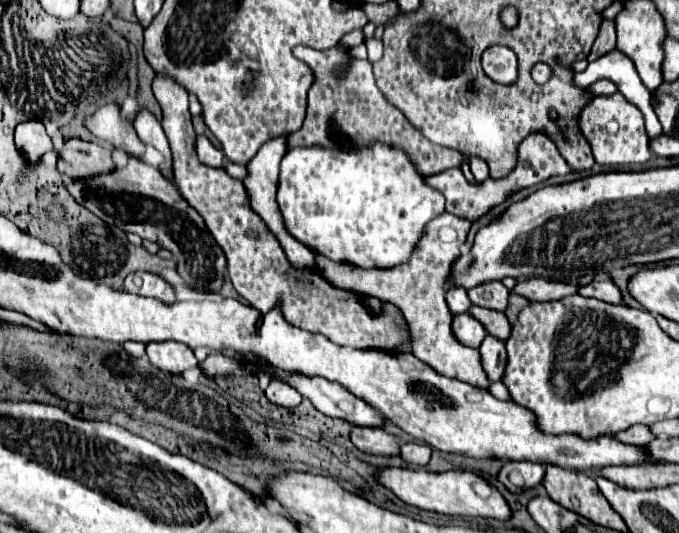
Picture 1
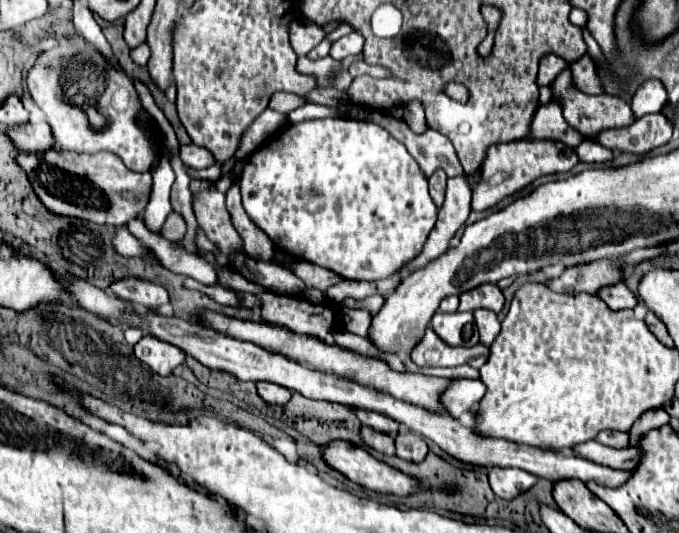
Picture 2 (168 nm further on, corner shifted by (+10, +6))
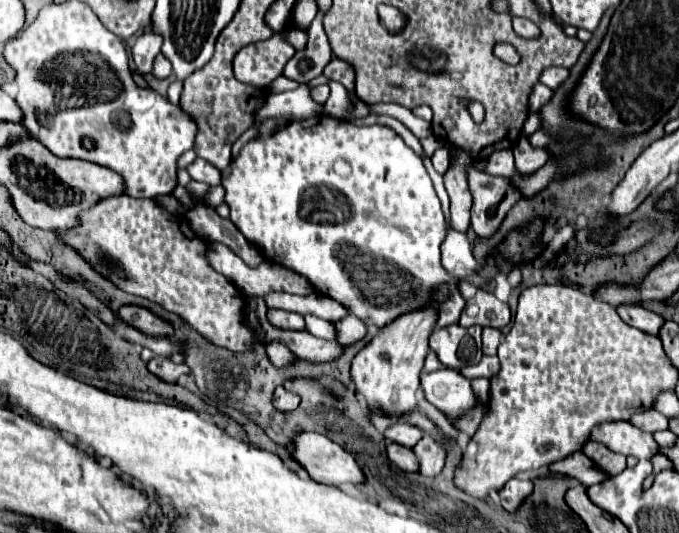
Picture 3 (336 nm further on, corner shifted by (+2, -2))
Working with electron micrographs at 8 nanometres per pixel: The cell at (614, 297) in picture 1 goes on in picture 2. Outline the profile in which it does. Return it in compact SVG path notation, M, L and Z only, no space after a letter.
M616 285L616 287L604 287L604 291L600 291L604 303L612 309L612 311L620 311L620 309L634 309L638 305L636 295L624 285Z

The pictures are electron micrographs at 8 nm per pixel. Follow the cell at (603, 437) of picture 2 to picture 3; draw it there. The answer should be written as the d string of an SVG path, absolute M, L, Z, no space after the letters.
M590 441L590 443L586 443L584 449L586 449L584 453L586 453L602 471L608 471L610 475L618 475L620 471L626 469L626 457L620 455L620 453L610 451L604 443Z

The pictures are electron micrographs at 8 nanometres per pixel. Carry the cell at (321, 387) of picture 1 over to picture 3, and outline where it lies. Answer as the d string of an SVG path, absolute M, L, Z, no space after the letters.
M392 421L386 429L384 429L384 437L394 441L394 443L400 443L404 447L414 447L420 439L422 439L422 431L418 427L412 427L408 423L402 423L402 421Z

